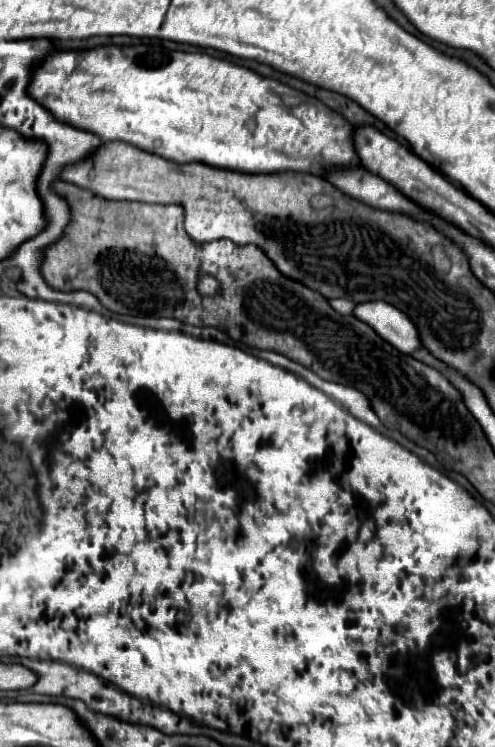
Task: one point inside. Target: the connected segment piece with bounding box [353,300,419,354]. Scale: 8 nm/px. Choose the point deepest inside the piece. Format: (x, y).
(388, 323)

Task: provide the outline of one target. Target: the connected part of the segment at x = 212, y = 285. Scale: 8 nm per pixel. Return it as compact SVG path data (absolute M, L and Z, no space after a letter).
M209 274L199 276L197 288L199 288L199 294L203 294L203 296L213 296L213 294L221 292L221 284L217 280L213 280Z

